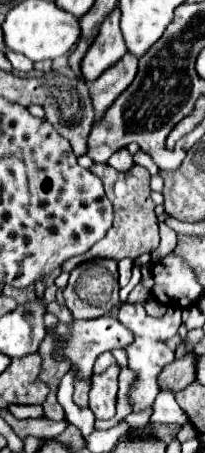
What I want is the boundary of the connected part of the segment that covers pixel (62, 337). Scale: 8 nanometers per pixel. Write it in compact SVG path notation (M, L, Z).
M100 316L100 318L92 318L92 320L72 320L72 324L64 324L58 322L56 326L50 328L50 332L56 336L54 342L54 360L68 360L72 368L76 368L76 378L74 378L74 402L76 405L84 408L88 407L88 392L92 386L92 366L94 360L102 354L108 352L112 348L124 348L124 344L130 344L132 336L130 330L126 330L116 318L112 316Z

